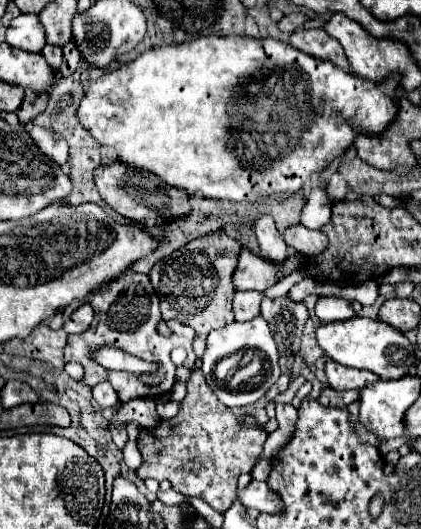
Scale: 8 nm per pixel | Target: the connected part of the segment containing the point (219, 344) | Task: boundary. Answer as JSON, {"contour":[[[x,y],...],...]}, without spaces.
{"contour":[[[255,317],[253,321],[247,323],[229,323],[217,331],[211,331],[207,337],[207,349],[203,355],[203,365],[201,371],[207,377],[209,387],[221,397],[225,395],[225,391],[215,383],[213,377],[213,367],[221,357],[227,357],[231,353],[237,351],[247,351],[247,349],[259,349],[267,355],[271,369],[273,369],[273,377],[279,375],[279,353],[273,341],[273,335],[269,331],[269,325],[263,317]]]}

